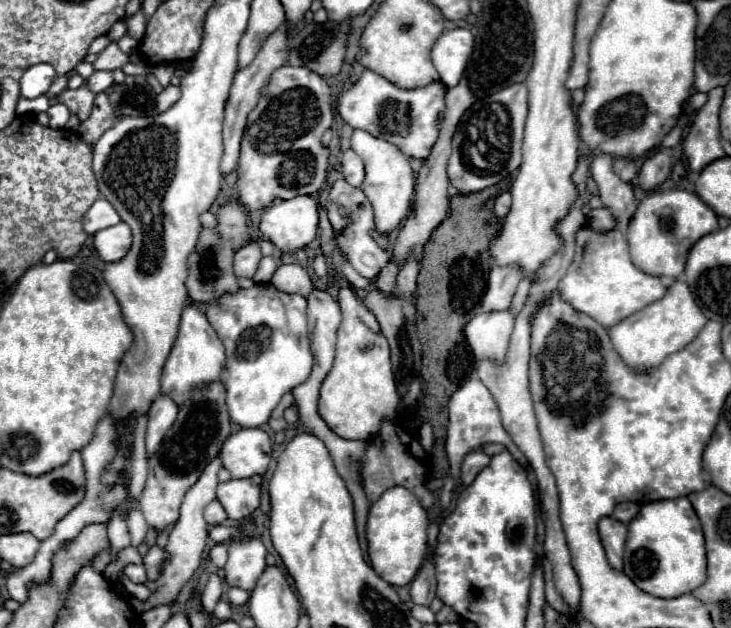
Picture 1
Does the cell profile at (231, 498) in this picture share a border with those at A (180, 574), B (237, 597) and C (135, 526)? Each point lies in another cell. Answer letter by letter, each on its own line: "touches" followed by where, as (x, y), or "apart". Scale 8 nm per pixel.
A: touches (215, 491)
B: apart
C: apart

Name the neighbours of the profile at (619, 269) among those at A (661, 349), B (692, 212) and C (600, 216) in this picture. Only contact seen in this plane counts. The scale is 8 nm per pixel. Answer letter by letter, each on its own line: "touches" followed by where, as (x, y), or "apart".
A: touches (635, 312)
B: touches (639, 268)
C: touches (596, 230)

